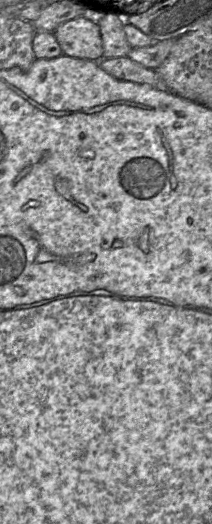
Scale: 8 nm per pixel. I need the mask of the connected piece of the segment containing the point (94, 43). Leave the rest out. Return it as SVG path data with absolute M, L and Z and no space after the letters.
M79 16L60 24L53 31L64 55L99 61L103 58L98 22Z

